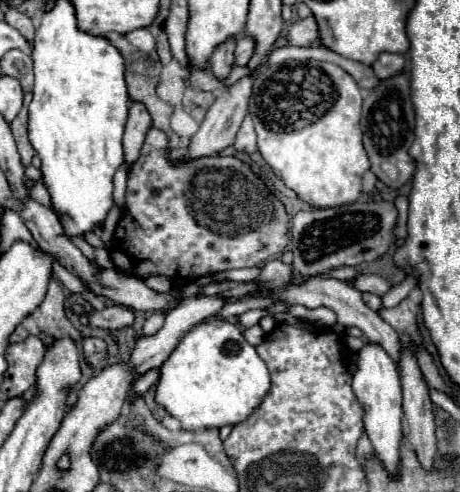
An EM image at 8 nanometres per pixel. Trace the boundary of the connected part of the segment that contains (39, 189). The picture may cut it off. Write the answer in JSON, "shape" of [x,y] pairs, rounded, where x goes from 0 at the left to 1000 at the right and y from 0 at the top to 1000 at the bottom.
{"shape":[[[80,370],[76,378],[72,378],[72,382],[65,386],[65,396],[85,413],[115,427],[109,411],[109,398],[93,372]]]}

